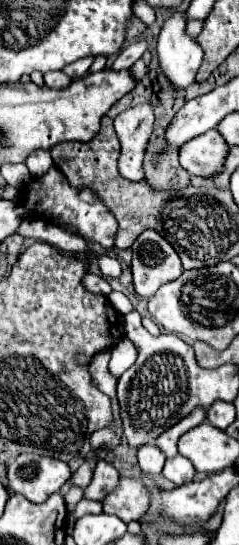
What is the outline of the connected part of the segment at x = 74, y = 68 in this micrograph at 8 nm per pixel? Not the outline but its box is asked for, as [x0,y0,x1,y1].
[63,56,95,78]

